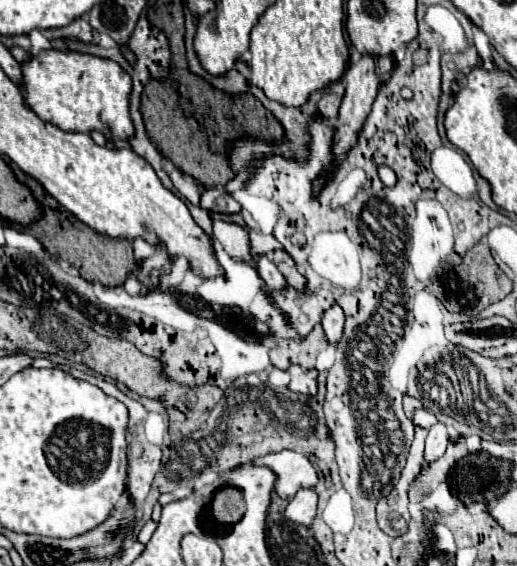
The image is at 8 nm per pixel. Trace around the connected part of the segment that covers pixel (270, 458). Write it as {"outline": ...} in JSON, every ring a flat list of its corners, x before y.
{"outline":[[296,451,270,453,254,459,252,465,270,467,270,471,274,471,276,475,274,491,280,499,292,499,300,489,314,487,318,483,318,475,312,463,302,453]]}

